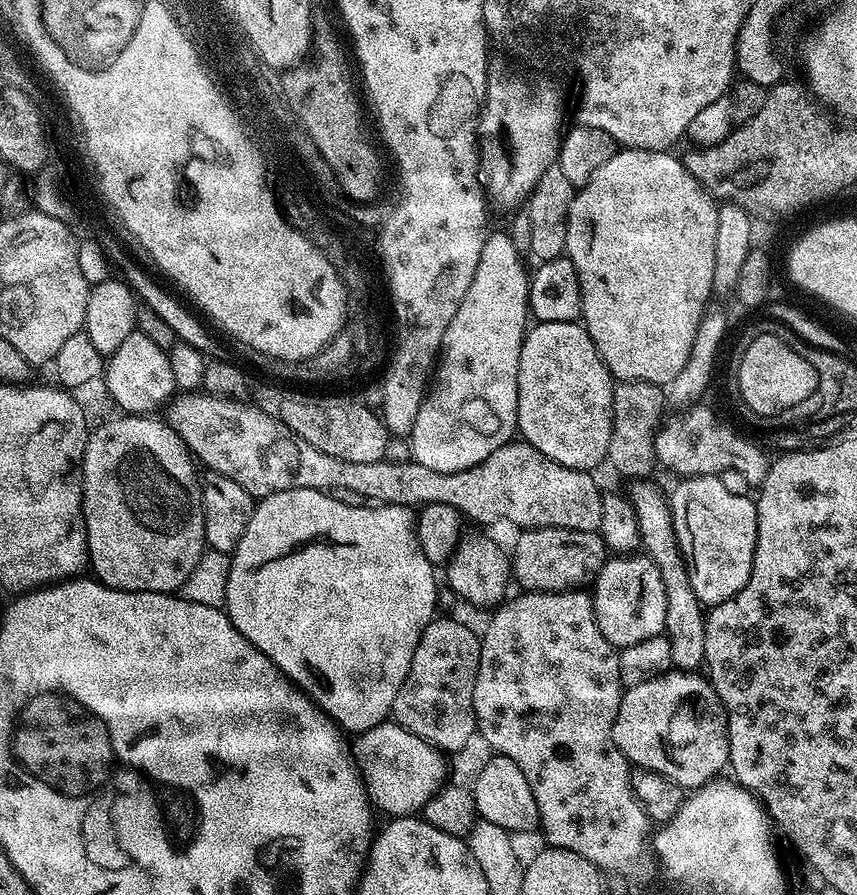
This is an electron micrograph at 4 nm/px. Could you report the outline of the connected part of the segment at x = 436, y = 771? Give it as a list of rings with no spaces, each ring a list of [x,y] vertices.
[[[385,722],[359,733],[351,741],[350,751],[369,801],[377,813],[385,812],[388,818],[419,813],[432,795],[444,787],[449,775],[445,753],[395,722]]]

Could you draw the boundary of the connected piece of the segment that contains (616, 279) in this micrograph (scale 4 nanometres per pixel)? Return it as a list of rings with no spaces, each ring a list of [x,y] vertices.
[[[637,148],[618,150],[590,178],[590,182],[579,185],[573,195],[566,222],[566,246],[564,251],[570,262],[574,262],[574,270],[578,270],[578,286],[582,294],[582,310],[580,315],[585,330],[590,334],[602,362],[608,367],[608,373],[613,381],[623,382],[650,382],[667,386],[690,358],[690,350],[694,346],[694,334],[698,334],[700,320],[709,307],[712,292],[714,293],[714,238],[718,234],[718,214],[720,213],[717,201],[690,174],[679,155],[667,152],[651,152]]]

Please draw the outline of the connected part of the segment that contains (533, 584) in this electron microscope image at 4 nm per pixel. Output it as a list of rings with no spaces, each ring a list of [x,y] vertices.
[[[525,528],[519,533],[510,559],[515,583],[534,592],[567,592],[591,581],[606,559],[604,540],[599,532],[569,528]]]

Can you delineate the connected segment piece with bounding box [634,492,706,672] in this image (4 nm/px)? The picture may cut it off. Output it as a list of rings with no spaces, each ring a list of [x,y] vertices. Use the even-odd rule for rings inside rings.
[[[644,492],[635,497],[636,513],[640,519],[640,534],[647,555],[660,568],[662,584],[666,586],[666,622],[664,632],[670,641],[672,668],[681,672],[694,672],[705,667],[706,658],[706,619],[705,605],[694,594],[690,586],[688,569],[684,567],[684,556],[676,544],[676,535],[672,525],[672,509],[669,501],[660,496],[651,496]]]

